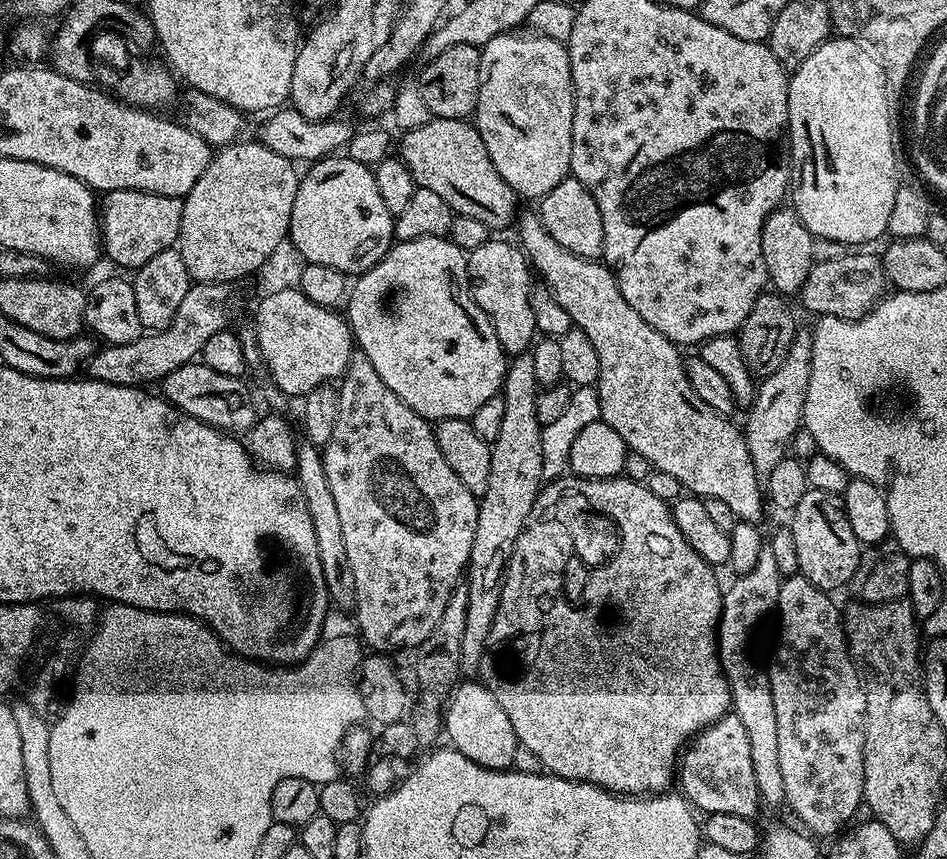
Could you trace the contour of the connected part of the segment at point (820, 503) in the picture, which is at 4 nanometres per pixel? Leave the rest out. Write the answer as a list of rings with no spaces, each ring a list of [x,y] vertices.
[[[809,487],[806,494],[802,494],[802,502],[790,513],[790,527],[794,534],[794,547],[798,549],[799,575],[804,576],[814,586],[825,590],[851,585],[852,576],[860,561],[862,546],[858,538],[854,538],[854,530],[850,530],[850,518],[846,518],[843,503],[833,493],[823,492]]]

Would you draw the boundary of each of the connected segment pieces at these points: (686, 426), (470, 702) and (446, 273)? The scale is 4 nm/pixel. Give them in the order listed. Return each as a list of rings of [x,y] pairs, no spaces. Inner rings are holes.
[[[535,211],[519,217],[519,247],[528,257],[531,267],[542,279],[543,287],[550,289],[553,298],[570,314],[573,325],[590,338],[594,350],[598,350],[600,378],[594,387],[600,395],[600,419],[614,428],[622,438],[627,451],[637,452],[648,464],[653,464],[660,472],[665,472],[672,480],[677,480],[693,496],[701,498],[719,498],[726,502],[730,510],[734,510],[737,521],[756,522],[766,509],[766,492],[762,487],[762,477],[756,472],[754,462],[750,458],[750,450],[744,440],[743,431],[728,421],[727,415],[713,410],[694,394],[688,381],[688,369],[685,357],[680,357],[681,349],[666,338],[626,298],[622,298],[622,290],[616,285],[616,277],[611,268],[603,262],[587,260],[578,254],[570,254],[570,250],[562,250],[550,234],[546,234],[546,226],[542,226],[539,215]]]
[[[487,683],[456,685],[451,696],[446,701],[442,712],[442,728],[450,739],[451,747],[462,753],[465,761],[474,763],[480,770],[502,772],[512,768],[516,735],[514,726],[510,726],[510,718],[506,718],[506,710],[498,706],[498,698],[494,698],[492,689]]]
[[[427,236],[393,243],[373,268],[355,277],[346,297],[347,308],[346,319],[355,347],[370,358],[378,378],[423,420],[468,420],[482,402],[501,395],[509,357],[498,342],[498,334],[494,334],[490,318],[474,302],[468,286],[466,253],[452,240]]]

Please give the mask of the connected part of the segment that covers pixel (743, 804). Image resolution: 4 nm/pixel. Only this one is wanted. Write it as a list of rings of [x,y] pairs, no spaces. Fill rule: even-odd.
[[[729,712],[694,736],[678,762],[681,793],[701,813],[737,814],[753,819],[761,805],[754,777],[750,738],[736,713]]]

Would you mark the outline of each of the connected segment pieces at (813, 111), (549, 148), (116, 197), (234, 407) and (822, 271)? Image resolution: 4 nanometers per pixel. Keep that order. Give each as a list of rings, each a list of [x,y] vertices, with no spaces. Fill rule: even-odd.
[[[829,38],[825,40],[822,46],[818,46],[818,50],[814,50],[814,54],[810,54],[810,58],[806,58],[806,62],[802,62],[791,73],[788,81],[788,127],[786,129],[786,140],[790,145],[792,143],[792,156],[790,152],[790,160],[794,165],[794,187],[790,192],[790,200],[796,209],[798,218],[802,218],[802,222],[806,226],[806,230],[810,230],[813,237],[824,240],[833,240],[836,244],[852,244],[848,246],[868,246],[871,240],[876,240],[881,235],[882,237],[887,233],[888,223],[890,222],[890,209],[894,206],[894,194],[898,187],[898,179],[896,180],[896,148],[892,145],[892,116],[888,113],[888,92],[890,93],[889,84],[884,77],[884,71],[880,68],[880,62],[876,59],[875,55],[865,45],[847,38]]]
[[[516,30],[504,32],[482,45],[474,123],[486,142],[494,170],[502,174],[517,197],[536,202],[550,194],[558,182],[569,179],[572,170],[572,71],[563,43],[539,34],[520,34]]]
[[[114,190],[103,197],[100,214],[102,252],[120,268],[141,268],[154,254],[173,247],[180,239],[183,199],[142,190]]]
[[[193,362],[166,374],[162,381],[162,395],[169,404],[211,428],[219,428],[229,434],[247,434],[256,427],[258,411],[248,401],[248,388],[244,382],[238,376],[218,374],[218,370],[210,370],[210,366],[203,362]]]
[[[868,250],[849,252],[852,252],[849,256],[836,256],[833,260],[817,259],[813,263],[810,274],[798,293],[798,299],[804,303],[806,311],[843,320],[858,320],[880,303],[886,292],[881,257],[871,256]]]

